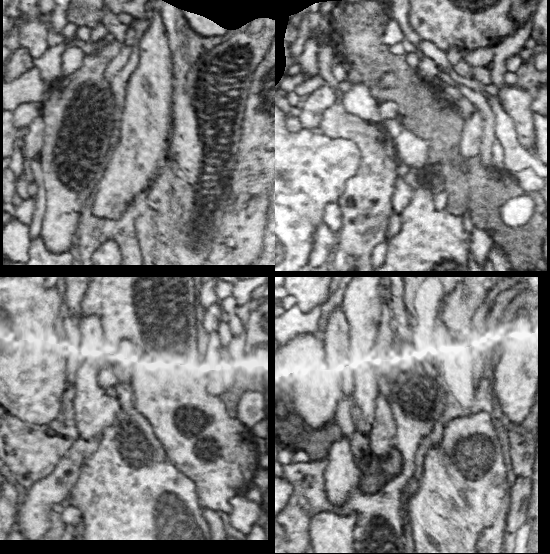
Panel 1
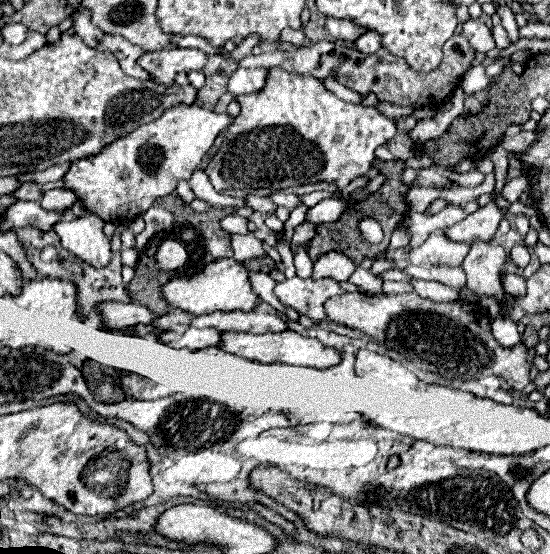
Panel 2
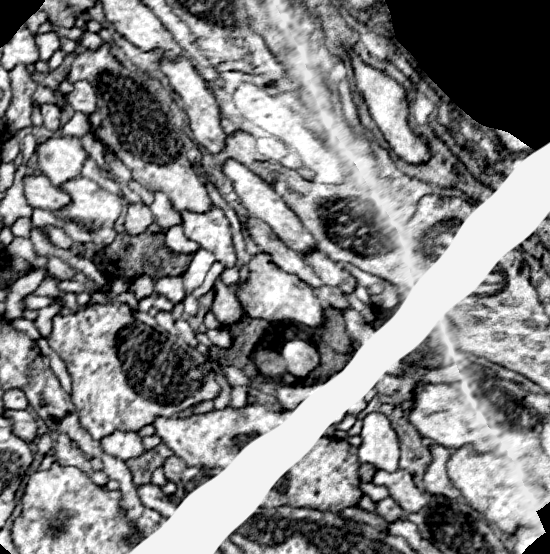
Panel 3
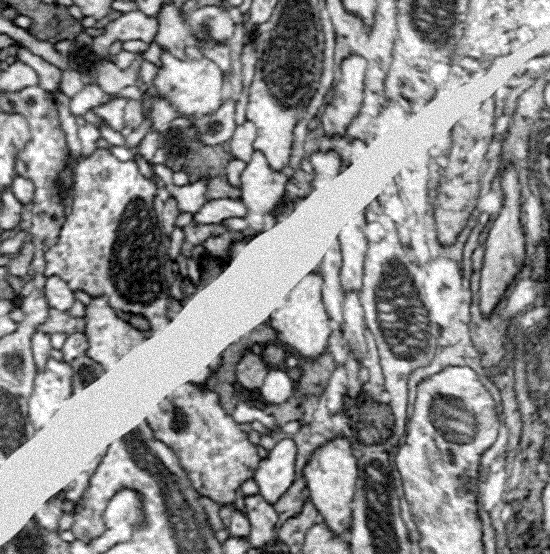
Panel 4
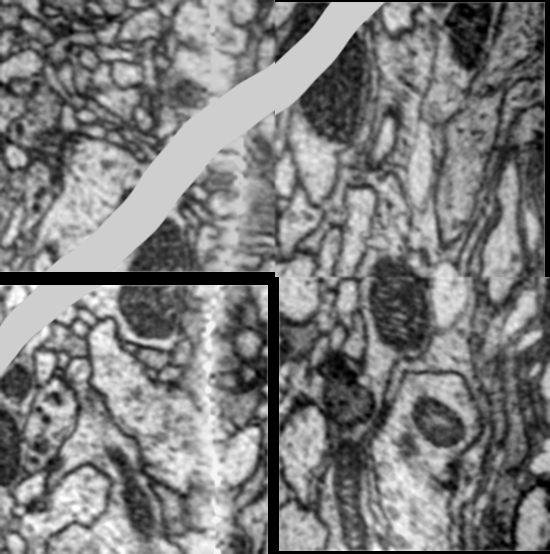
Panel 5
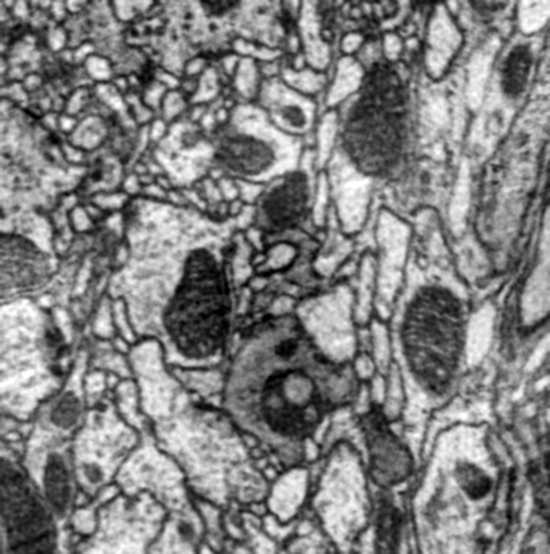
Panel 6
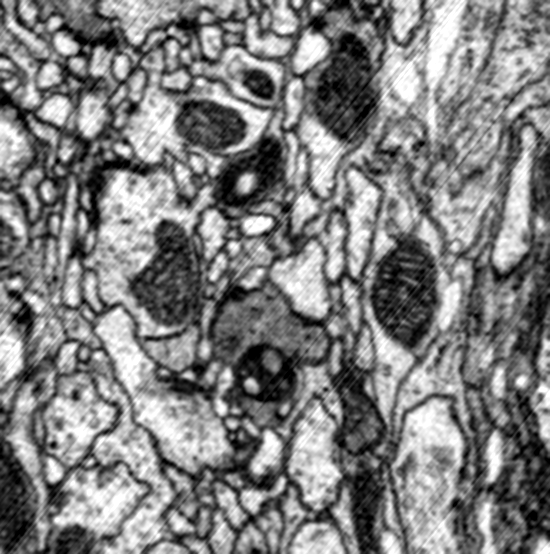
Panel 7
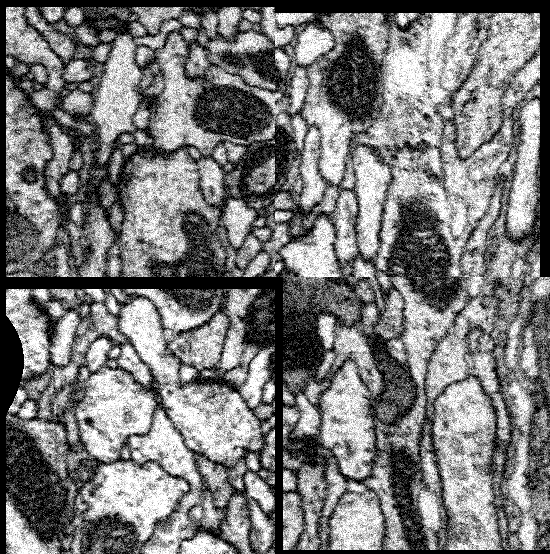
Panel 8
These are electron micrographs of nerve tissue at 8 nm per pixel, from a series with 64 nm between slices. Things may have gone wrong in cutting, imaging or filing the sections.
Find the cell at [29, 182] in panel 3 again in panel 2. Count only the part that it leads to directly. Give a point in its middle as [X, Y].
[482, 226]

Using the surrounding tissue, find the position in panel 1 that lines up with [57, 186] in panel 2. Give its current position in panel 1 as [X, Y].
[224, 515]

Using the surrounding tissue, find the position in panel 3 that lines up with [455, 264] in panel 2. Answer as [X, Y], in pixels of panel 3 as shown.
[88, 177]

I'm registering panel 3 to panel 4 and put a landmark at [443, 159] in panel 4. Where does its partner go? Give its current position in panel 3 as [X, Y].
[275, 81]

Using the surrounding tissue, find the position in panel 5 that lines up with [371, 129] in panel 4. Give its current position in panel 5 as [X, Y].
[404, 166]

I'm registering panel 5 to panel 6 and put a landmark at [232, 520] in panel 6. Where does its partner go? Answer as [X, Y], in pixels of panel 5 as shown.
[190, 499]

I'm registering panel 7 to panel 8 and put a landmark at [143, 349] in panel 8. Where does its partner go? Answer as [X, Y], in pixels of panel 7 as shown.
[112, 351]

